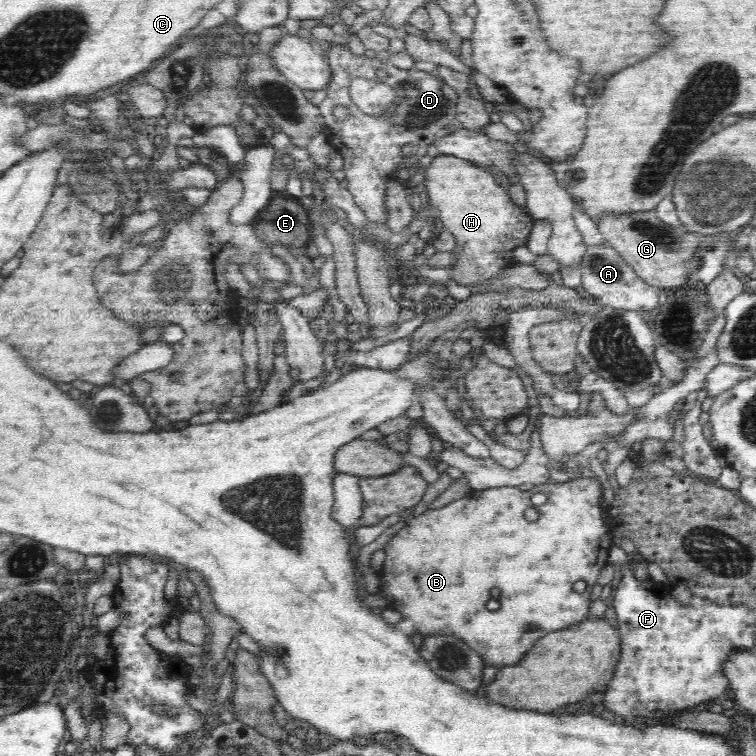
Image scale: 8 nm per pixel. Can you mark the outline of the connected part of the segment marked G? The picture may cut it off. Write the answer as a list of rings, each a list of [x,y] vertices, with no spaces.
[[[655,209],[644,212],[632,212],[632,214],[608,214],[608,216],[602,216],[596,224],[598,231],[605,239],[605,243],[616,249],[618,254],[635,270],[635,273],[644,282],[657,289],[662,288],[665,294],[679,291],[680,286],[686,284],[688,274],[696,272],[700,265],[700,255],[697,254],[697,248],[701,240],[698,240],[698,235],[696,233],[687,234],[662,223]]]

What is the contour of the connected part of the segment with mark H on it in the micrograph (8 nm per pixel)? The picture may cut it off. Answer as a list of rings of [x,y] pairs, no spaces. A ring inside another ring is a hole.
[[[453,155],[437,156],[432,160],[429,169],[424,172],[427,175],[424,181],[426,185],[425,202],[437,208],[445,230],[448,230],[457,241],[452,251],[456,257],[456,264],[448,271],[451,280],[457,284],[471,286],[471,284],[481,283],[499,275],[500,271],[517,262],[512,255],[512,250],[519,246],[527,246],[535,220],[524,207],[512,203],[508,189],[498,185],[490,172]]]

